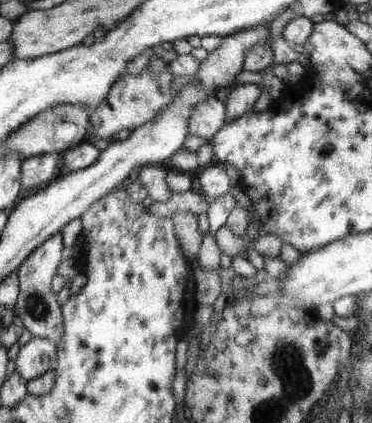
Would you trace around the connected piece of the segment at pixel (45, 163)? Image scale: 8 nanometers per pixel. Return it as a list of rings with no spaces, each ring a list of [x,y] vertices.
[[[59,153],[26,158],[20,168],[22,188],[43,188],[59,173]]]

